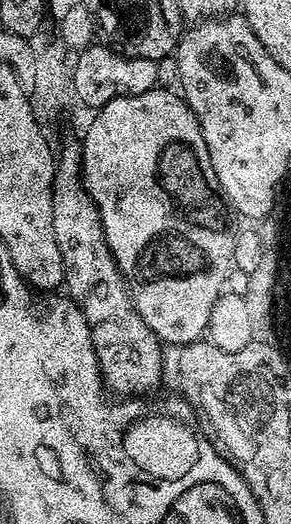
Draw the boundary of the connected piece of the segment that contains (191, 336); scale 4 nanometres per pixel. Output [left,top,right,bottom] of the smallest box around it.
[80,88,235,348]

